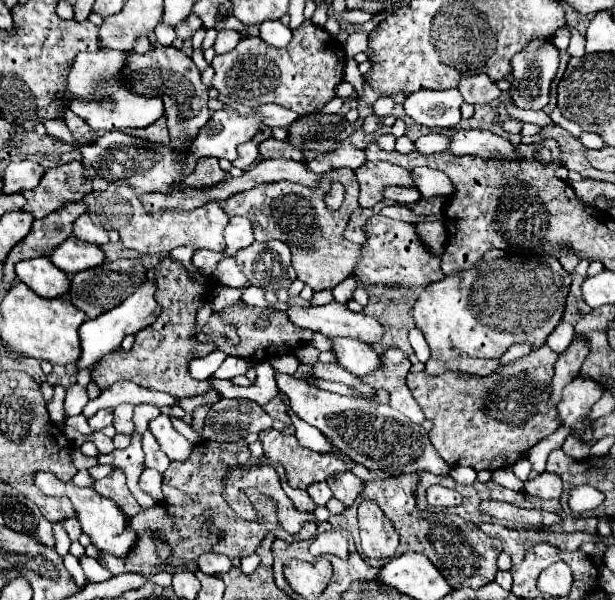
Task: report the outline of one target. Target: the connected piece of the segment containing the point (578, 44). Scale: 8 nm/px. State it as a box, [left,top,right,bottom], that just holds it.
[564,24,586,56]

